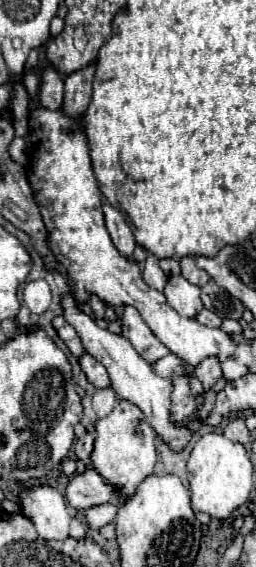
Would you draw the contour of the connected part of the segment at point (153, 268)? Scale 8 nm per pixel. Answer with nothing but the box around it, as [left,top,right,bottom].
[143,255,167,289]

